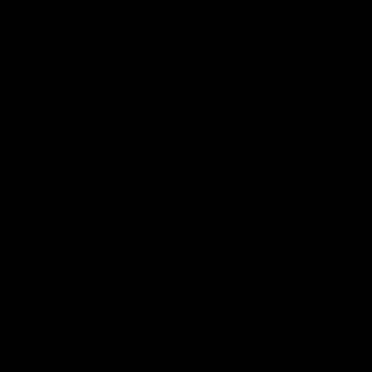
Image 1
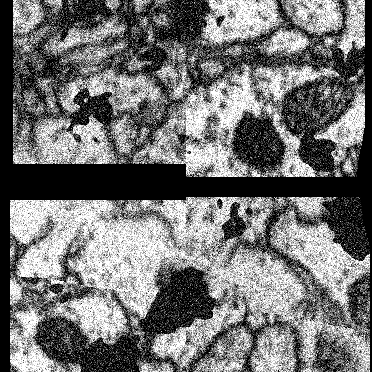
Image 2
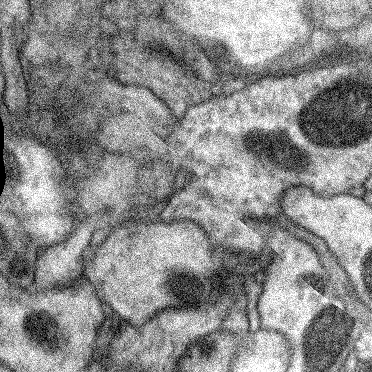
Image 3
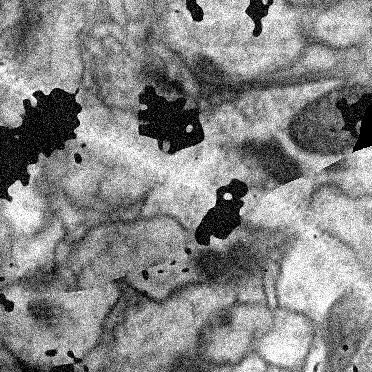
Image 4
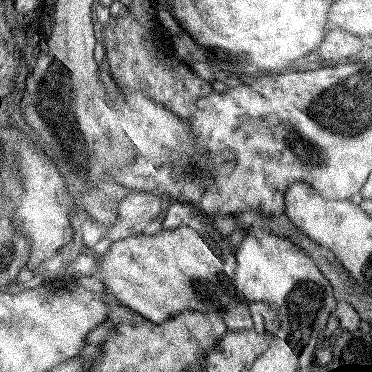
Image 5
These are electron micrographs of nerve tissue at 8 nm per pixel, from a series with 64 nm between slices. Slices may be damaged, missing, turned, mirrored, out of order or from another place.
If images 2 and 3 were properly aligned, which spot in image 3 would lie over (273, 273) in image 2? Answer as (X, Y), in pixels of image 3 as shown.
(284, 242)

